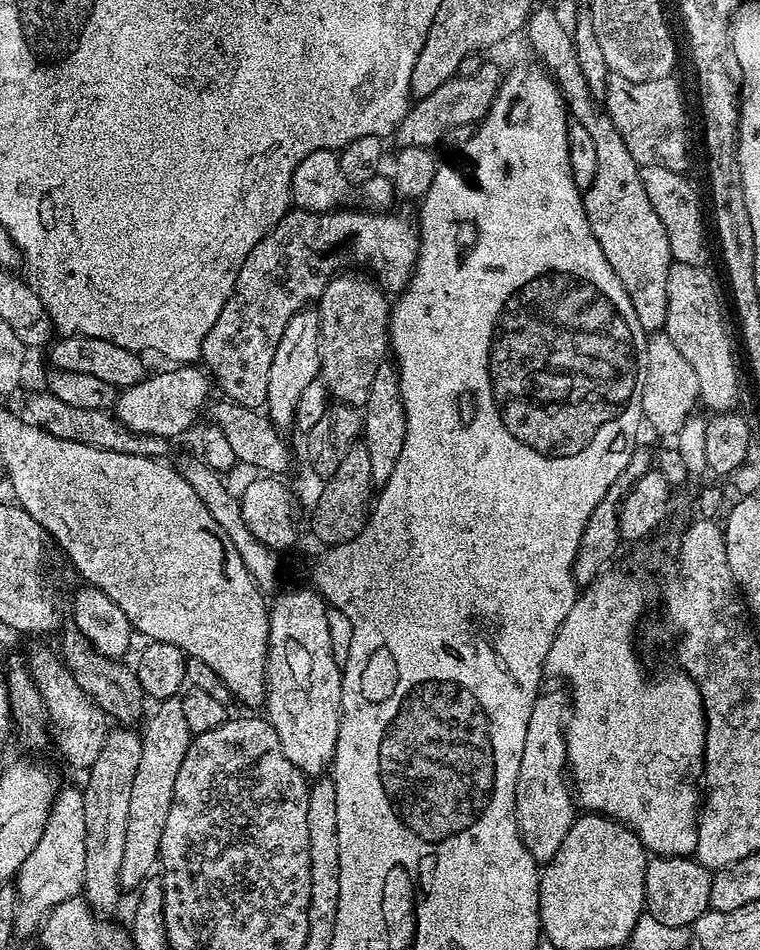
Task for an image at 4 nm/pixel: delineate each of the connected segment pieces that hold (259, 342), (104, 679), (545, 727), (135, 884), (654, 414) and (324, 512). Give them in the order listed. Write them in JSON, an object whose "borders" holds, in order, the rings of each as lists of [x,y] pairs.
{"borders":[[[[293,207],[280,219],[278,226],[274,226],[274,230],[270,230],[262,238],[262,242],[258,242],[258,246],[254,246],[254,250],[250,250],[250,254],[246,254],[246,262],[242,262],[242,270],[238,270],[238,278],[234,282],[234,290],[230,294],[230,298],[226,302],[226,306],[222,306],[222,314],[218,314],[218,322],[214,322],[214,326],[210,326],[210,334],[206,334],[206,338],[202,342],[202,350],[200,351],[200,360],[206,369],[209,377],[221,388],[223,395],[229,400],[238,402],[247,408],[257,410],[263,409],[266,405],[266,382],[270,379],[270,362],[274,362],[274,350],[278,350],[278,341],[282,339],[282,330],[286,330],[286,322],[290,322],[290,318],[294,318],[294,314],[298,314],[302,309],[309,307],[313,302],[319,301],[322,290],[326,290],[326,286],[341,270],[347,269],[349,266],[360,266],[356,264],[369,264],[376,273],[374,279],[385,293],[399,294],[410,282],[412,271],[416,269],[416,259],[420,253],[420,234],[415,223],[412,224],[404,216],[391,216],[391,211],[373,212],[371,210],[357,210],[355,208],[341,208],[335,212],[308,212],[305,208]]],[[[75,626],[66,628],[59,633],[58,655],[64,667],[70,670],[70,674],[74,674],[74,682],[78,682],[78,686],[86,690],[86,694],[104,711],[105,716],[117,725],[135,725],[135,720],[139,721],[145,715],[146,705],[146,697],[135,671],[129,665],[127,668],[123,659],[98,654],[98,650],[94,650],[92,643]]],[[[541,691],[534,702],[534,710],[530,710],[530,726],[526,726],[526,746],[522,746],[522,766],[518,766],[518,782],[516,783],[516,821],[522,842],[526,850],[536,859],[537,865],[543,866],[558,854],[558,846],[562,846],[562,838],[570,834],[570,826],[578,815],[574,803],[574,789],[570,783],[568,767],[568,751],[564,729],[570,715],[570,696],[567,691]]],[[[174,695],[169,700],[159,701],[156,708],[143,721],[142,735],[142,759],[138,761],[138,770],[134,774],[134,786],[130,786],[130,818],[126,826],[126,848],[122,850],[122,870],[120,871],[121,889],[139,889],[145,880],[149,879],[148,872],[157,867],[160,855],[160,843],[162,842],[162,830],[166,830],[166,814],[170,814],[170,802],[174,794],[174,778],[178,769],[182,767],[182,758],[186,758],[186,750],[192,745],[193,732],[190,726],[186,726],[186,717],[182,715],[182,702],[179,695]]],[[[661,330],[651,333],[646,346],[646,382],[642,382],[642,410],[647,427],[649,424],[658,435],[674,438],[682,426],[686,426],[699,404],[698,378],[690,362],[686,362],[678,346],[670,342],[667,332]]],[[[357,442],[348,448],[338,462],[338,470],[329,480],[323,481],[320,493],[316,496],[316,505],[312,508],[312,532],[324,543],[324,546],[348,544],[364,528],[368,521],[368,513],[374,503],[374,485],[370,478],[370,457],[366,455],[366,446],[363,442]]]]}

